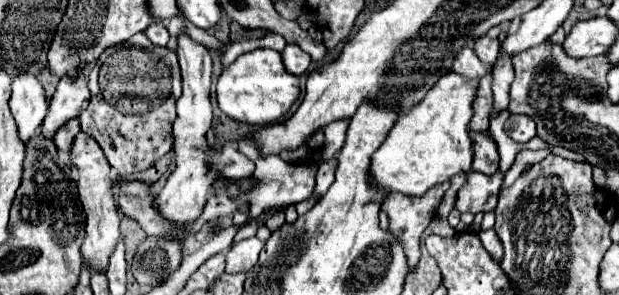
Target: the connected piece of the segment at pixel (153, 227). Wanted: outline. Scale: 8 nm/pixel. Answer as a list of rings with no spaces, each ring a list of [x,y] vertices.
[[[118,179],[118,183],[120,183],[120,195],[116,199],[116,205],[118,205],[120,215],[128,215],[128,217],[136,219],[140,223],[140,227],[148,235],[154,235],[154,237],[168,235],[174,231],[152,209],[154,195],[146,185],[142,185],[140,181],[130,181],[130,179]]]

